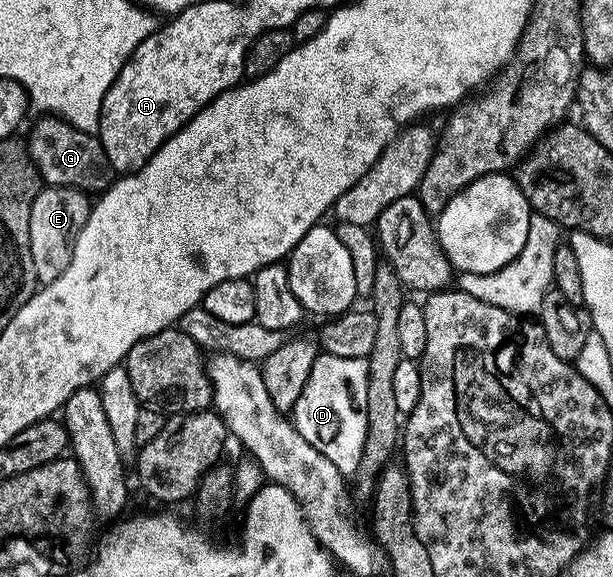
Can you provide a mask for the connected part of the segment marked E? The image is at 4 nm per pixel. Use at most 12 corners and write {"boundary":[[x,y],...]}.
{"boundary":[[46,186],[31,209],[33,273],[53,283],[89,220],[86,192]]}

